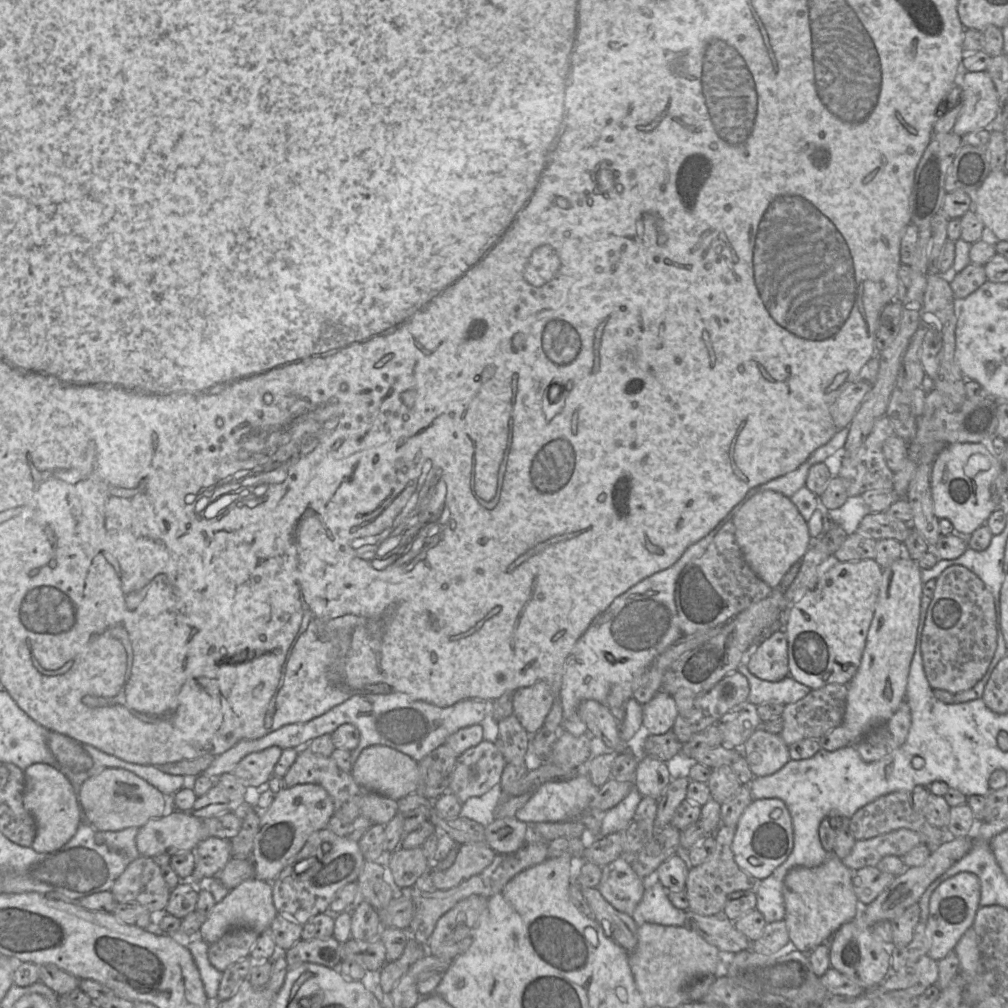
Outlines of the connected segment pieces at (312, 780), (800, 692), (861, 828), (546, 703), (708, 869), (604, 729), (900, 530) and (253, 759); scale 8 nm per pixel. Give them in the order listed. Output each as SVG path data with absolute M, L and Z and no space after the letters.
M307 746L298 750L295 762L283 777L285 788L298 784L318 784L322 786L334 804L334 816L342 821L352 823L360 813L360 798L363 788L353 779L350 772L341 770L333 759L314 754Z
M746 660L738 665L737 671L748 680L748 701L756 706L769 702L783 705L795 703L811 691L808 686L797 682L791 676L778 682L761 680L750 673L745 662Z
M897 791L878 797L871 803L860 808L850 818L850 830L856 840L865 840L879 835L906 828L919 833L924 837L924 843L931 850L938 848L945 842L955 839L947 829L932 826L923 816L911 807L908 793Z
M537 682L513 693L513 715L529 735L537 733L555 701L559 699L545 682Z
M720 826L714 833L715 850L706 861L691 867L688 873L685 890L688 895L689 909L703 916L723 914L728 896L736 891L754 890L756 879L742 870L734 860L732 843L736 827Z
M584 700L579 704L577 713L581 722L587 727L587 733L599 738L607 747L619 754L627 751L627 744L620 737L619 724L606 705L596 700Z
M886 512L867 514L860 522L857 533L870 535L876 541L895 539L903 543L910 533L911 524L907 524Z
M271 746L250 753L237 764L232 773L247 787L258 787L271 778L282 751L278 746Z

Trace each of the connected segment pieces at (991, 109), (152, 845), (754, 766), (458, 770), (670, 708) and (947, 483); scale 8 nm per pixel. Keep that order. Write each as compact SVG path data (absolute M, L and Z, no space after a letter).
M987 71L966 72L961 84L963 104L952 132L963 136L979 129L988 129L998 112L997 92Z
M175 810L170 815L150 819L140 827L136 836L136 847L140 856L173 856L194 850L208 836L203 819L189 812Z
M759 727L741 748L754 777L779 771L790 760L789 748L780 734Z
M482 741L458 756L448 791L462 804L471 797L480 797L500 784L507 765L499 748Z
M660 690L643 705L642 725L650 735L662 735L673 728L678 714L673 697Z
M992 442L948 444L936 456L932 466L931 491L935 516L939 520L949 520L955 531L961 533L959 535L970 536L999 508L991 495L991 486L999 472L1000 461L992 449Z

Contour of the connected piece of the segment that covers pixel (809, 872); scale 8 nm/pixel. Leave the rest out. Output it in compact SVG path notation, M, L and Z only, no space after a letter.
M834 854L817 867L795 867L784 879L783 897L790 947L809 953L822 943L830 941L834 933L860 911L853 882L853 871Z

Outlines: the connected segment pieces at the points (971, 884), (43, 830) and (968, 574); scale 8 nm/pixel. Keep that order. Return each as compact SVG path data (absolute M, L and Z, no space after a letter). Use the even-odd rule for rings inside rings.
M969 872L954 875L934 890L930 898L926 922L926 937L929 941L927 956L939 961L954 950L966 930L973 926L976 913L980 908L980 893L979 878Z
M34 763L24 771L25 792L23 805L36 824L36 835L31 848L38 853L55 851L65 845L82 822L82 808L67 777L49 764Z
M964 566L946 568L935 581L935 591L921 637L921 654L925 675L934 696L943 703L953 704L955 694L971 689L982 679L995 655L998 637L995 604L988 586Z

